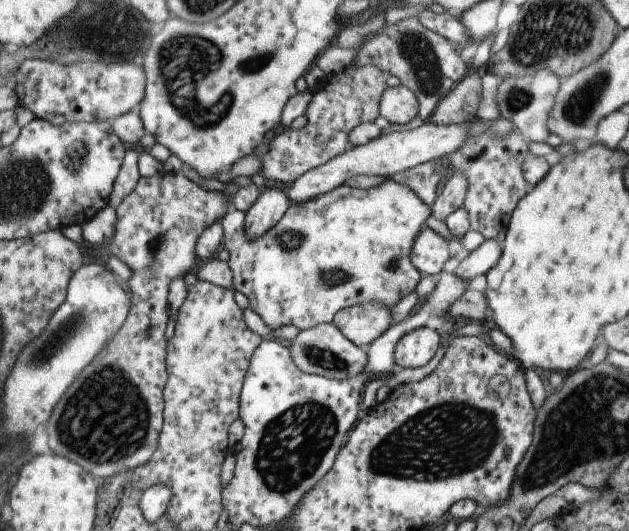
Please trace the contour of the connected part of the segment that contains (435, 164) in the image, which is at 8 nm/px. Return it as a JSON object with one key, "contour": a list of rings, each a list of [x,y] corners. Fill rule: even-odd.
{"contour":[[[444,159],[426,161],[393,174],[390,178],[406,185],[420,197],[424,204],[430,207],[436,196],[434,190],[438,182],[443,180],[443,167],[448,164],[449,162]]]}

